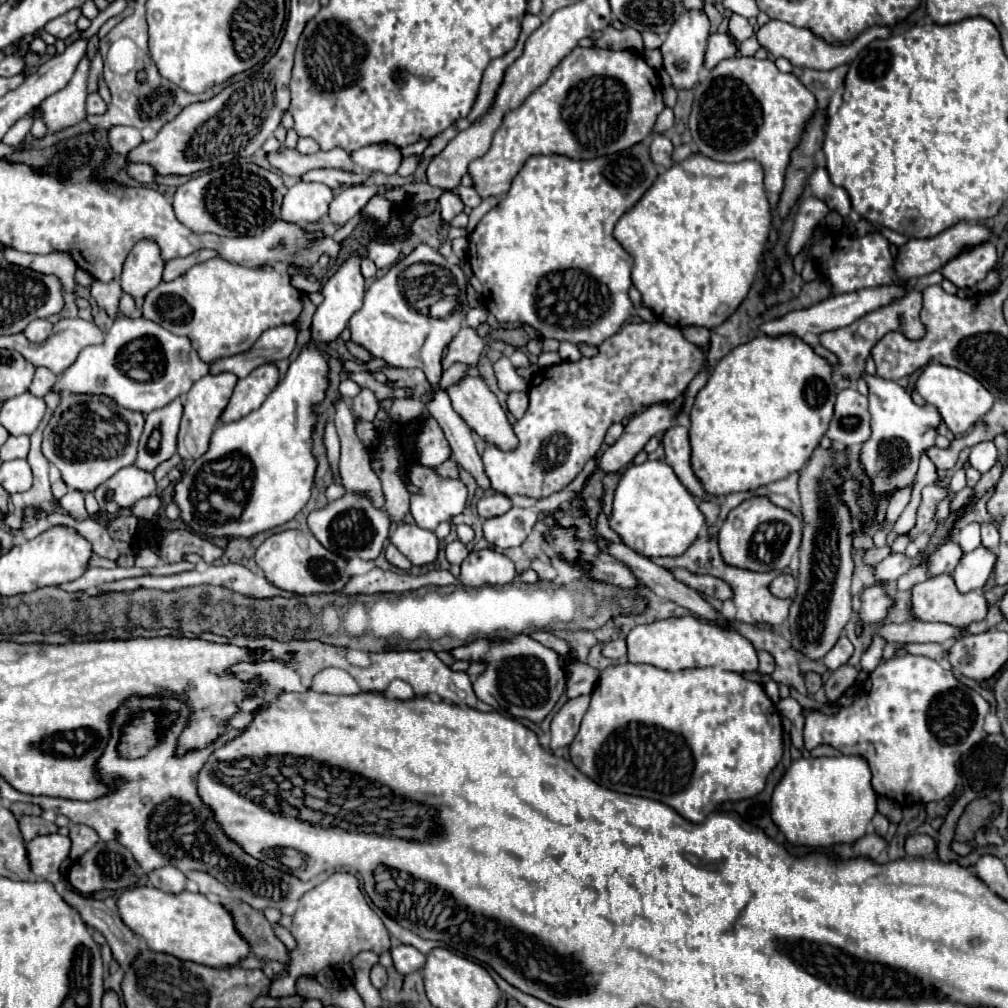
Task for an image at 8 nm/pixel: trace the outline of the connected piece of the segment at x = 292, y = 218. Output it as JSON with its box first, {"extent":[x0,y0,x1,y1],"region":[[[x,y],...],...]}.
{"extent":[282,182,334,224],"region":[[[298,182],[294,184],[282,202],[282,218],[286,222],[308,224],[318,222],[328,214],[328,204],[334,194],[326,184]]]}

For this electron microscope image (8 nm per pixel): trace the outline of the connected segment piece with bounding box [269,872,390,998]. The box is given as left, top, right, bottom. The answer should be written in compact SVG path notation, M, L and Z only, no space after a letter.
M336 872L320 886L308 890L300 898L300 906L294 914L290 932L296 940L296 948L290 952L288 976L273 981L270 986L269 996L273 998L294 995L296 978L316 976L324 968L350 962L362 950L372 950L376 954L390 950L390 934L384 922L368 906L358 878L350 872Z

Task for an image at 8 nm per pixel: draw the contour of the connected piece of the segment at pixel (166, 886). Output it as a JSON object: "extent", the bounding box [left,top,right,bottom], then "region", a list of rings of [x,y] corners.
{"extent":[148,866,186,894],"region":[[[164,866],[164,868],[156,868],[148,874],[148,882],[154,886],[154,888],[160,888],[164,892],[170,892],[170,894],[180,894],[186,886],[186,876],[174,868],[174,866]]]}

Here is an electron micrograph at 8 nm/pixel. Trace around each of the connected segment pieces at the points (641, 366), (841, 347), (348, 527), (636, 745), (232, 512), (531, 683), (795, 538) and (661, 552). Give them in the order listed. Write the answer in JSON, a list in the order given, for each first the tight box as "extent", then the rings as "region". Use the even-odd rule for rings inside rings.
[{"extent":[482,322,704,500],"region":[[[640,322],[626,324],[612,340],[606,340],[598,346],[600,352],[594,358],[582,358],[580,362],[560,362],[550,368],[538,370],[534,380],[530,382],[530,406],[526,414],[512,424],[516,438],[520,438],[518,446],[512,450],[500,450],[494,444],[488,444],[482,460],[492,480],[492,488],[504,492],[506,496],[528,496],[534,500],[548,498],[564,490],[586,466],[586,462],[596,456],[600,450],[608,428],[616,422],[622,422],[626,416],[634,416],[656,402],[674,402],[688,388],[690,380],[704,366],[704,352],[688,342],[680,328],[672,328],[664,322]]]},{"extent":[818,272,944,382],"region":[[[932,272],[932,274],[928,274],[928,276],[916,278],[916,280],[914,280],[914,288],[912,288],[906,296],[894,300],[892,304],[888,304],[888,306],[884,306],[884,308],[878,308],[878,310],[870,312],[868,316],[862,316],[860,320],[856,320],[856,322],[852,324],[852,334],[848,334],[848,326],[846,326],[846,328],[832,330],[832,332],[824,332],[824,336],[820,336],[818,340],[820,340],[820,344],[822,344],[826,350],[830,350],[832,354],[836,354],[838,364],[834,366],[834,372],[840,374],[840,376],[844,376],[844,378],[848,378],[848,380],[852,380],[852,382],[860,380],[860,378],[864,376],[864,366],[866,366],[866,358],[870,356],[870,350],[872,350],[872,348],[876,346],[876,342],[878,342],[882,336],[886,336],[888,332],[902,332],[902,334],[904,334],[906,338],[910,338],[910,340],[920,340],[920,338],[924,336],[924,332],[926,332],[926,330],[924,330],[924,324],[920,322],[922,292],[924,292],[924,288],[928,288],[928,286],[932,286],[932,284],[940,284],[942,280],[944,280],[944,276],[942,276],[940,272]]]},{"extent":[306,492,392,560],"region":[[[346,492],[342,498],[332,500],[324,508],[310,512],[306,522],[316,540],[330,552],[342,556],[344,560],[376,560],[384,550],[384,542],[388,540],[392,524],[386,508],[376,508],[368,496],[356,492]]]},{"extent":[570,662,782,822],"region":[[[622,662],[600,674],[580,732],[570,744],[570,758],[582,774],[608,790],[658,800],[686,820],[704,822],[720,804],[764,790],[768,774],[782,758],[782,722],[762,684],[720,666],[668,672],[652,664]]]},{"extent":[174,256,364,538],"region":[[[352,256],[348,258],[338,272],[324,284],[322,288],[322,304],[318,306],[314,318],[312,318],[312,330],[310,340],[300,350],[298,358],[290,364],[284,380],[268,394],[264,404],[258,410],[252,410],[240,420],[220,424],[212,434],[212,444],[200,460],[196,460],[182,476],[182,480],[174,488],[174,500],[178,502],[182,510],[182,520],[188,524],[190,530],[206,534],[206,536],[232,536],[232,538],[250,538],[258,532],[264,532],[268,528],[286,524],[292,520],[310,500],[314,474],[318,460],[312,454],[312,430],[316,426],[316,412],[314,408],[324,402],[326,390],[330,386],[328,380],[328,356],[324,352],[324,346],[334,342],[342,330],[348,326],[350,316],[362,308],[364,298],[364,278],[360,274],[360,258]]]},{"extent":[452,634,566,724],"region":[[[526,634],[508,638],[500,646],[490,644],[488,640],[476,640],[452,650],[452,654],[456,660],[488,660],[486,672],[474,682],[474,692],[482,702],[496,710],[504,710],[514,718],[528,718],[540,724],[564,692],[566,676],[558,664],[558,654]]]},{"extent":[718,496,802,572],"region":[[[752,496],[736,506],[728,518],[722,522],[718,532],[718,544],[724,560],[738,568],[748,568],[754,572],[768,570],[784,570],[788,568],[794,552],[798,550],[802,540],[802,520],[788,512],[786,508],[778,508],[766,496]],[[740,520],[742,526],[734,528],[732,522]]]},{"extent":[610,460,706,556],"region":[[[646,460],[642,464],[628,466],[614,490],[610,528],[642,556],[680,556],[696,536],[700,536],[706,520],[692,494],[676,478],[674,470],[666,462]]]}]

